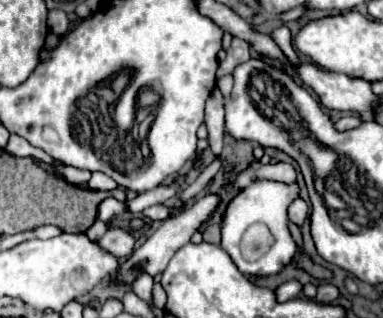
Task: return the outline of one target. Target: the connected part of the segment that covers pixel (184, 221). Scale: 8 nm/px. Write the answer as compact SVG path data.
M206 193L204 197L200 197L198 201L194 201L194 205L186 205L182 209L182 213L178 213L176 217L170 217L166 221L162 221L162 225L158 225L158 229L154 229L154 233L150 237L146 237L146 241L120 265L120 273L116 279L124 281L124 283L132 283L132 279L136 277L136 273L146 271L150 275L162 273L168 265L168 261L172 259L172 255L190 241L190 237L212 217L212 213L218 209L220 205L220 195L218 193Z

